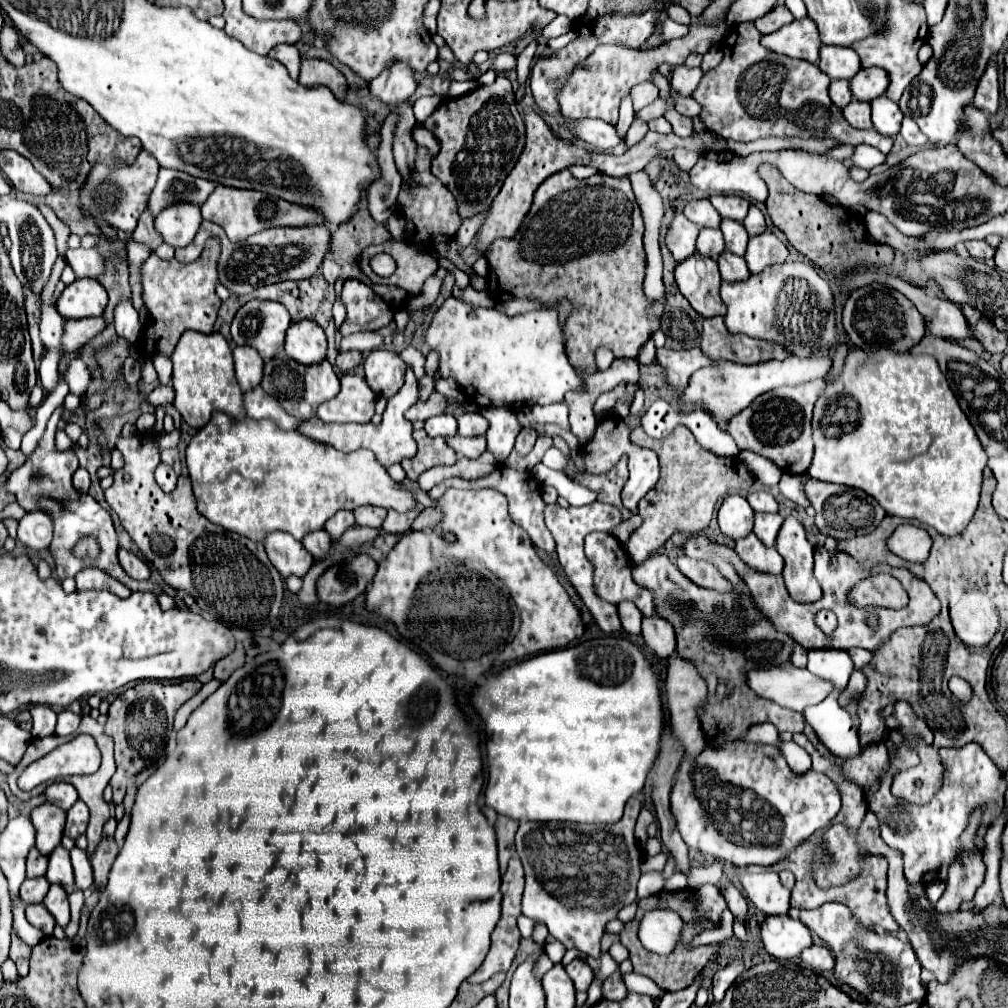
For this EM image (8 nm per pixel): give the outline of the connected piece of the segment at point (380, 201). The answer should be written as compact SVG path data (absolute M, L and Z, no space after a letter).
M387 117L381 127L381 143L379 143L379 165L381 165L381 179L369 185L369 213L379 223L385 225L389 215L397 207L397 195L401 189L401 175L393 163L393 153L389 145L389 137L393 137L393 121L395 117Z

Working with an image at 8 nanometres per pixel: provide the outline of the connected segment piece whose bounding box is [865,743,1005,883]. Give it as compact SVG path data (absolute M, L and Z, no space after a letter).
M971 743L971 751L955 753L955 749L939 749L941 763L945 767L943 785L935 793L929 805L911 805L905 799L895 797L887 791L887 775L881 777L879 789L867 791L869 811L877 815L881 825L883 841L903 851L905 859L905 877L909 883L923 883L923 881L945 881L949 863L959 853L959 835L967 827L967 815L973 807L983 807L983 819L987 819L987 827L1003 809L1003 795L1005 795L1005 779L989 759L989 755L977 745Z

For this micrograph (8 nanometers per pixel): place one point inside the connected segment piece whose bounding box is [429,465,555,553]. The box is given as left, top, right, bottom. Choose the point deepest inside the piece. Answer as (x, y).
(522, 489)

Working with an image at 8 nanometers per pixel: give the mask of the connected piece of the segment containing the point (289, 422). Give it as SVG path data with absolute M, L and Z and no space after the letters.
M261 387L243 393L243 405L247 417L251 419L275 419L281 429L297 429L301 425L301 419L287 415L281 405L273 397L269 397Z

